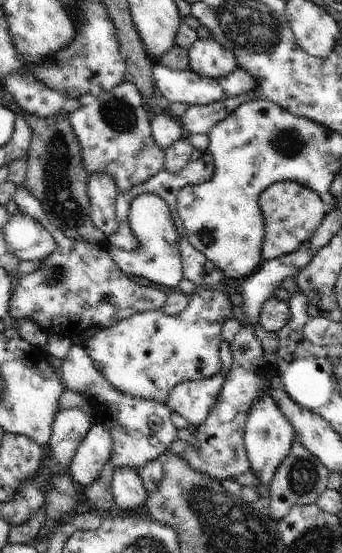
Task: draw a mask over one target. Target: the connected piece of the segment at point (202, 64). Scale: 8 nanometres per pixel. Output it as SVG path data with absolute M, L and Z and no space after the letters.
M213 37L198 38L188 51L190 69L201 77L221 79L238 69L233 51L221 47Z

